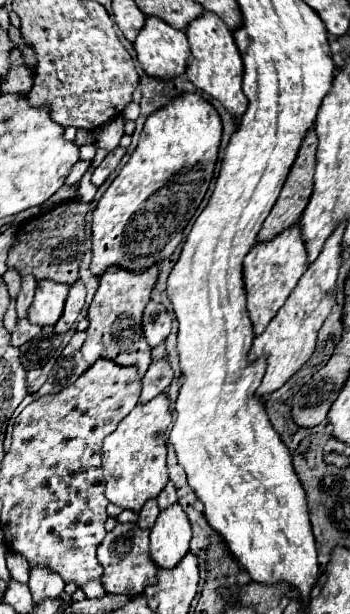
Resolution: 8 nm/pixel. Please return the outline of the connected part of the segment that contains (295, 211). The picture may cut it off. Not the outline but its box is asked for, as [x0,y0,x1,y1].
[258,130,316,240]

